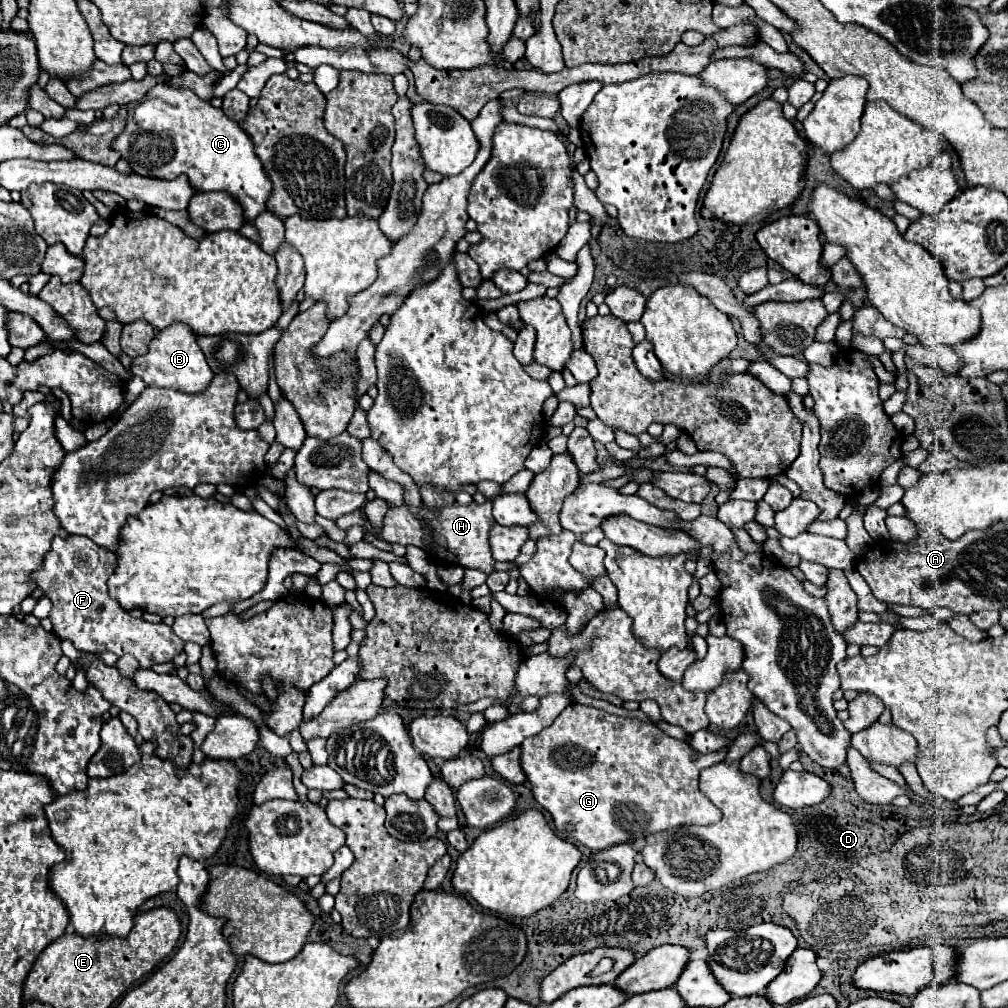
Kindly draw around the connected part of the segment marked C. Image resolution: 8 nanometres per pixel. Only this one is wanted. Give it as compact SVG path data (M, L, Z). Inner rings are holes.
M158 82L154 88L146 92L142 100L130 102L126 126L122 134L110 142L110 148L120 152L120 158L128 160L132 172L144 178L172 180L172 172L182 172L190 178L190 184L198 192L224 190L232 194L242 204L248 222L254 222L254 218L262 210L266 210L266 198L270 196L272 186L270 186L270 178L266 178L264 174L258 156L254 154L254 144L250 142L250 136L240 128L238 122L224 116L220 108L214 108L210 102L198 98L194 92L186 88L172 88L164 82Z

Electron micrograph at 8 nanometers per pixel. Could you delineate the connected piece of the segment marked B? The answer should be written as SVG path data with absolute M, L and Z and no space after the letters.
M174 322L174 326L158 330L148 346L146 356L142 356L142 362L132 364L132 372L140 376L148 386L176 388L186 394L198 394L206 390L210 380L214 378L214 372L210 370L200 346L196 344L196 334L190 332L190 326L182 322Z

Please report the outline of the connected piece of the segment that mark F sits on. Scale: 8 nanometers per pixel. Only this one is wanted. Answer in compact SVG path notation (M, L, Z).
M68 536L52 542L52 550L46 554L44 566L34 574L32 582L52 600L50 620L54 632L62 640L70 640L80 652L114 652L116 656L132 654L142 668L172 662L172 658L184 650L184 642L170 630L170 626L148 624L142 618L134 618L114 598L110 598L106 582L114 574L116 564L116 554L94 546L90 538Z

